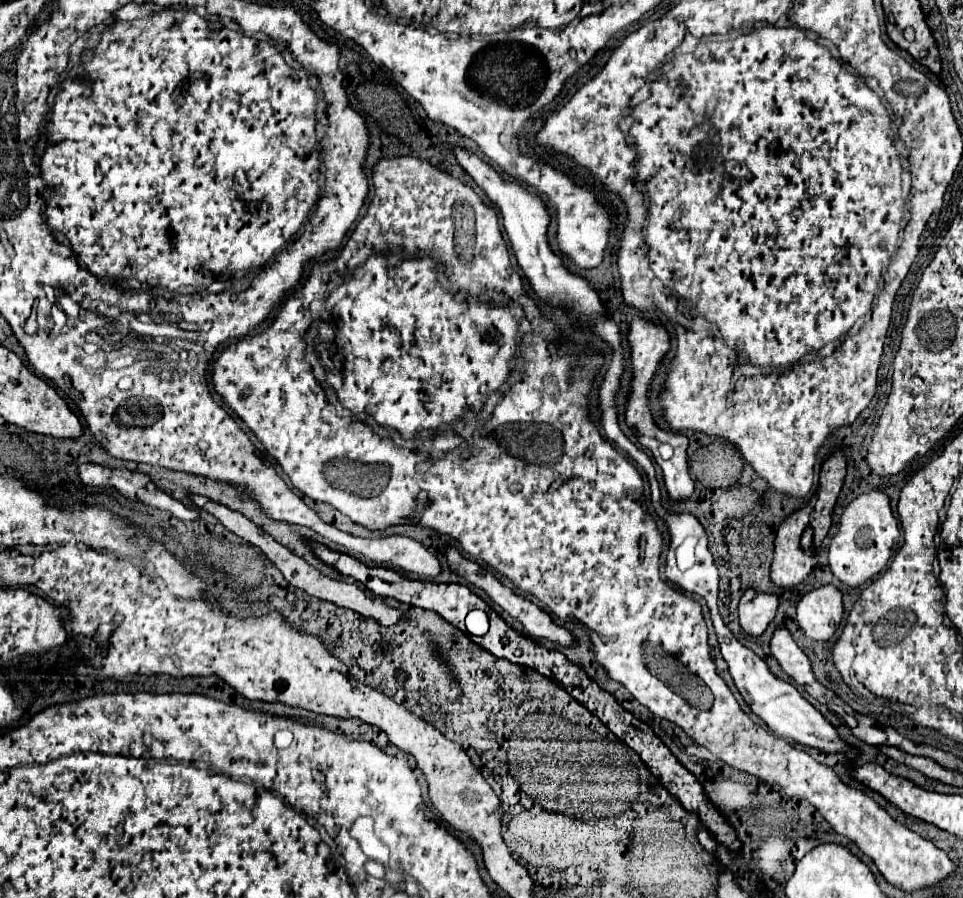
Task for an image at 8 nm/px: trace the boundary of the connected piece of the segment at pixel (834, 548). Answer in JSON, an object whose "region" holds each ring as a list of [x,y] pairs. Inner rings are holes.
{"region":[[[871,490],[851,500],[841,516],[839,532],[829,544],[829,568],[843,584],[857,588],[881,574],[887,562],[899,548],[899,526],[893,516],[889,496],[881,490]]]}

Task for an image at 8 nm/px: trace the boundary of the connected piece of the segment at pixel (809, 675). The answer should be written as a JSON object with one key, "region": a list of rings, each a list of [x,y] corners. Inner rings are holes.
{"region":[[[779,626],[773,632],[771,642],[769,642],[769,650],[771,650],[771,656],[779,662],[781,670],[787,676],[791,676],[799,686],[803,686],[805,692],[811,692],[811,696],[815,700],[819,700],[819,692],[827,692],[831,696],[831,700],[837,702],[837,696],[817,682],[807,654],[797,646],[797,642],[791,638],[791,634],[785,626]]]}

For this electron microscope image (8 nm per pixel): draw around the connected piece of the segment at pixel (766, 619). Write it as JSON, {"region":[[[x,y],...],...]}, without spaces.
{"region":[[[747,588],[739,602],[739,620],[747,634],[761,636],[765,628],[773,622],[777,612],[777,596],[757,592],[755,588]]]}

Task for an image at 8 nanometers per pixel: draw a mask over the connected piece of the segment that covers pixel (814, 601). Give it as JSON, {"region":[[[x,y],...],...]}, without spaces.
{"region":[[[831,584],[805,592],[797,604],[797,622],[811,640],[829,640],[841,618],[843,596]]]}

